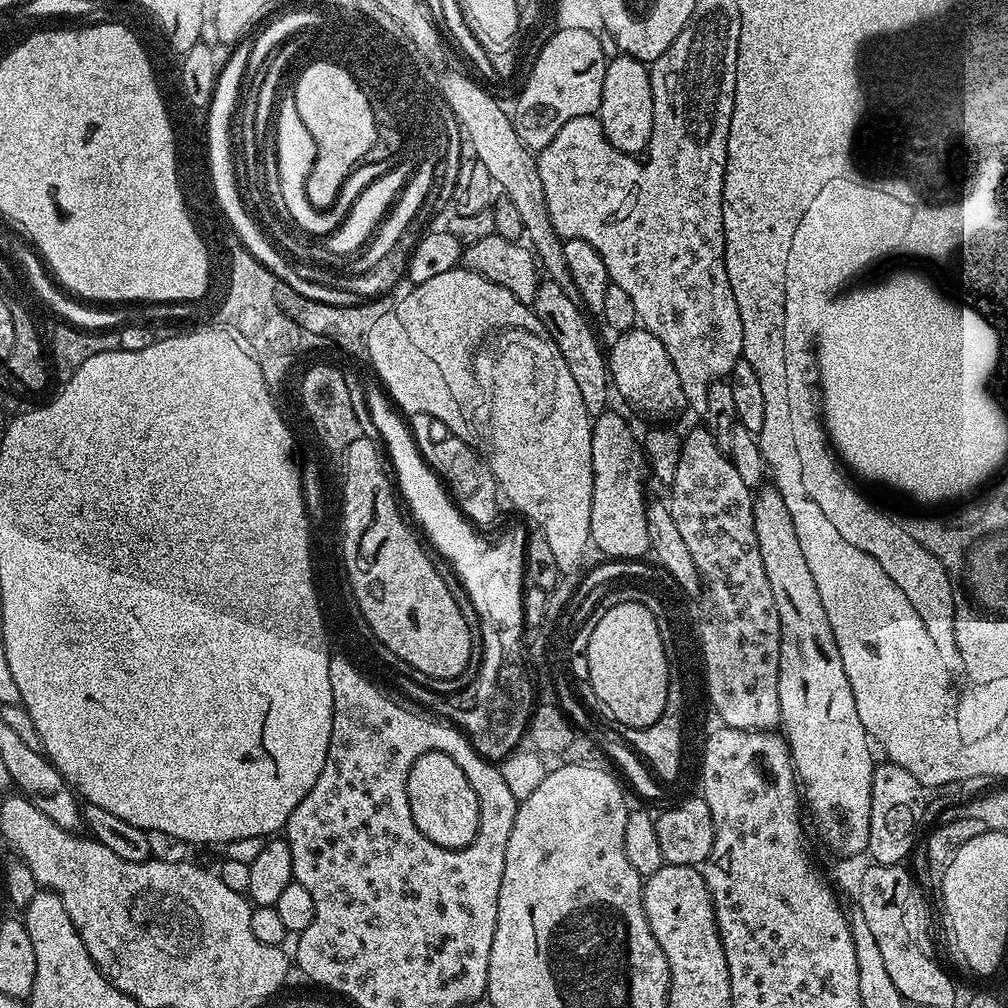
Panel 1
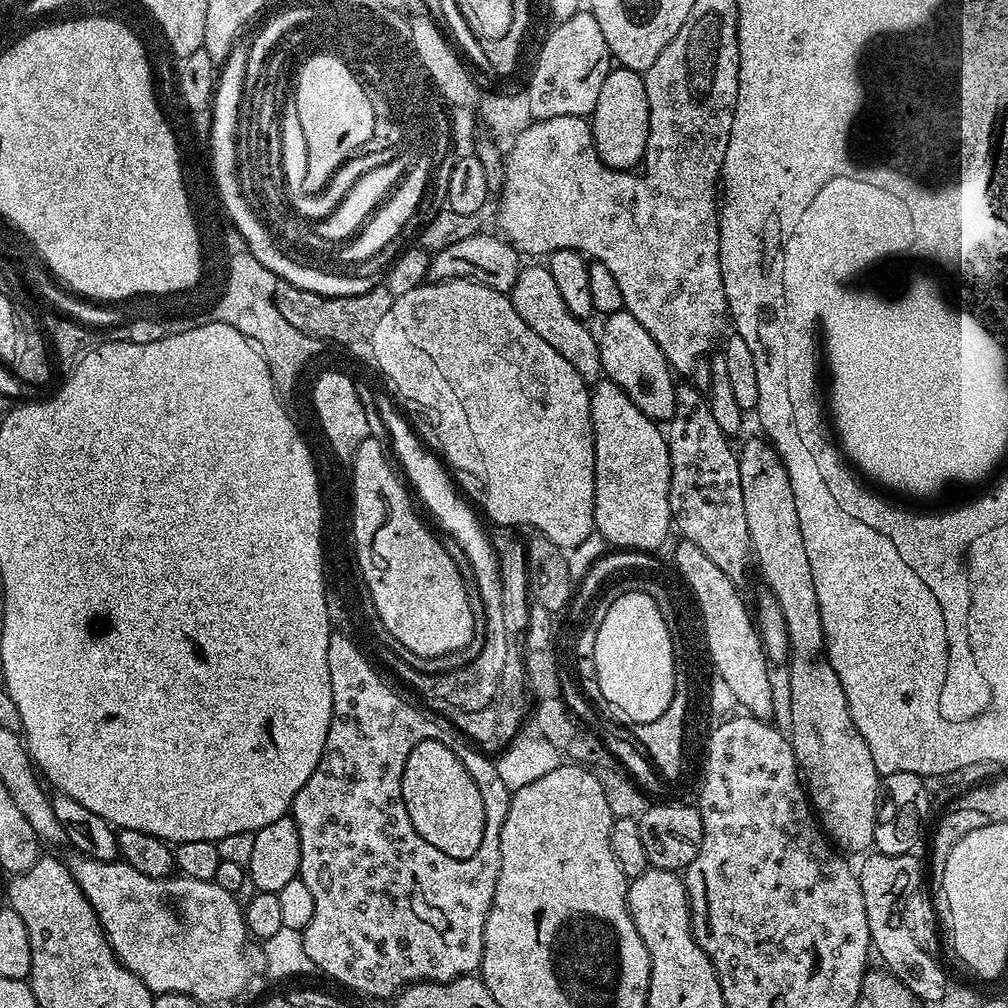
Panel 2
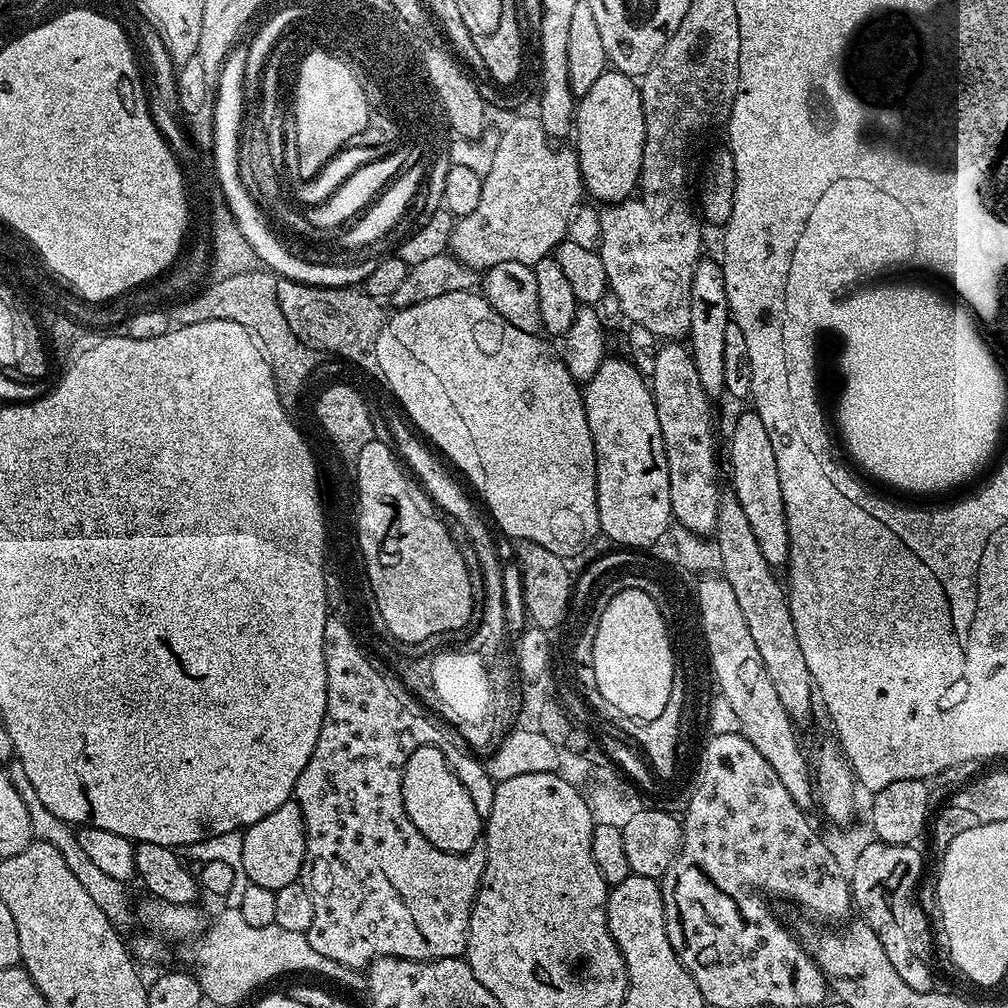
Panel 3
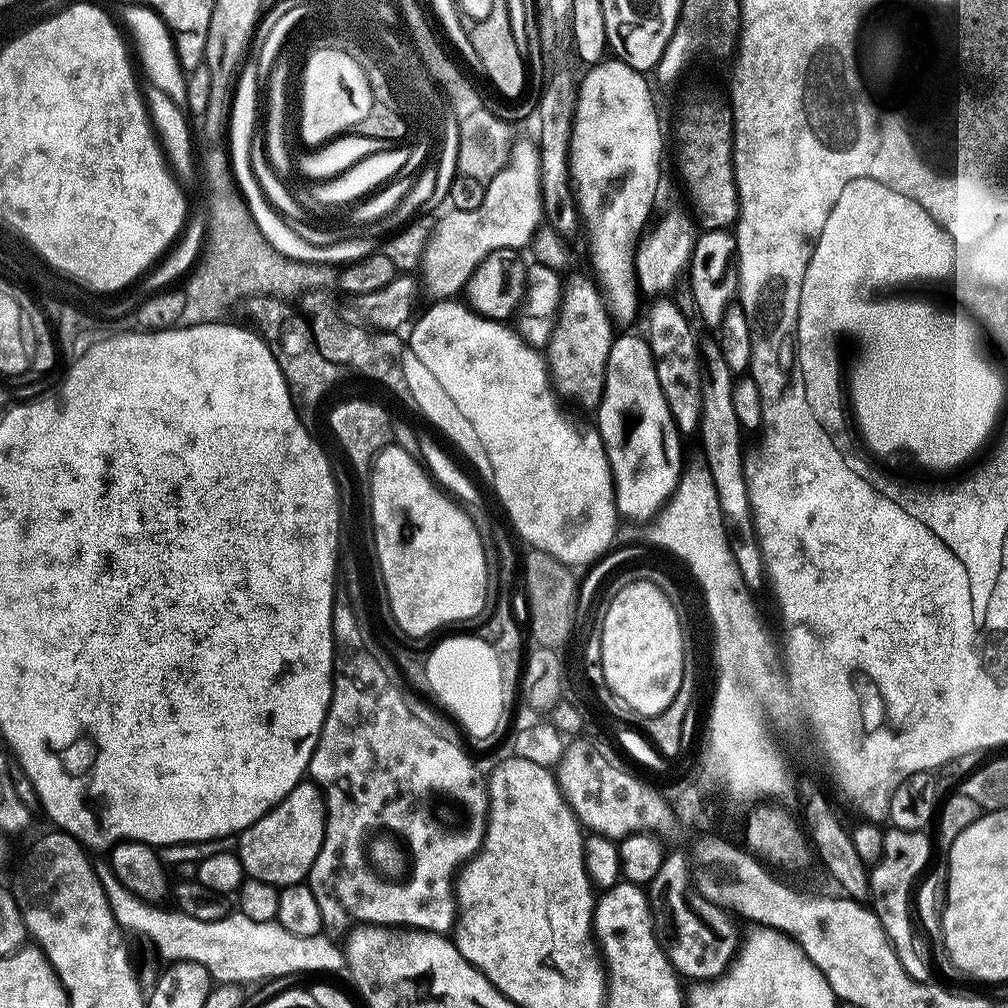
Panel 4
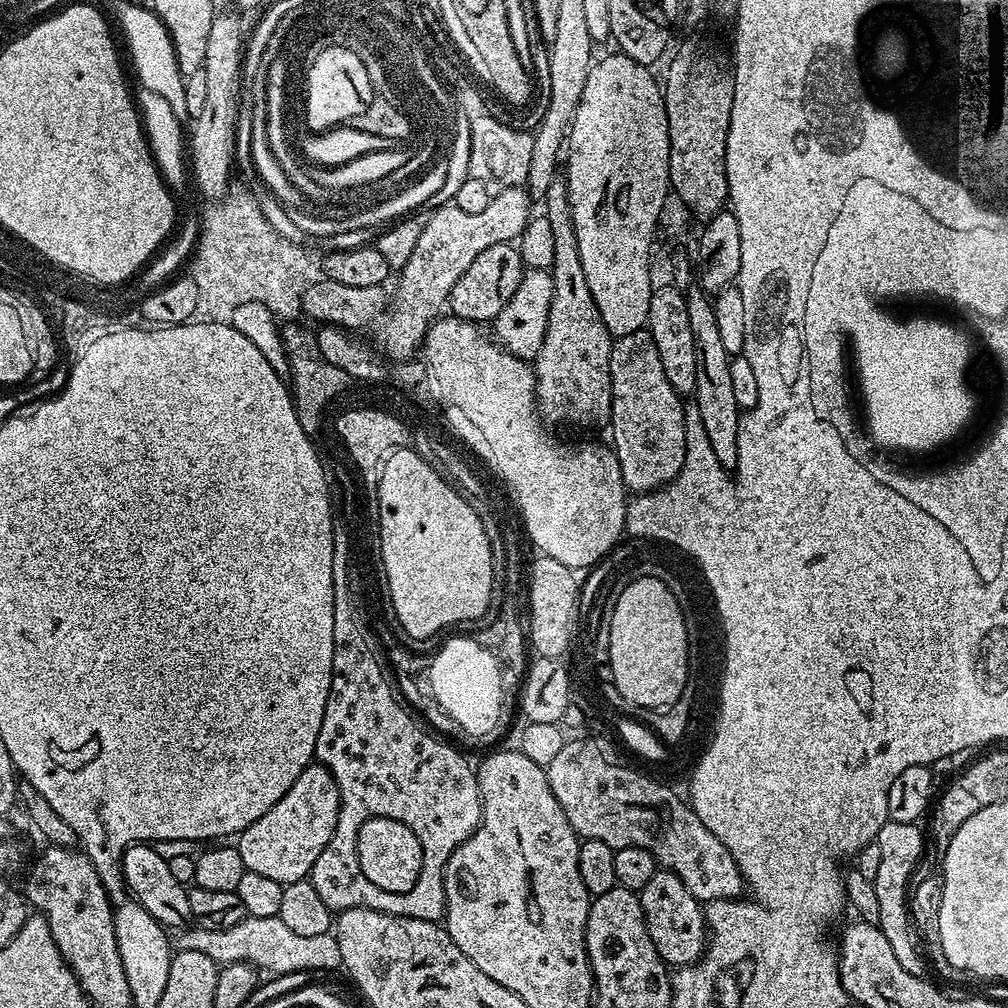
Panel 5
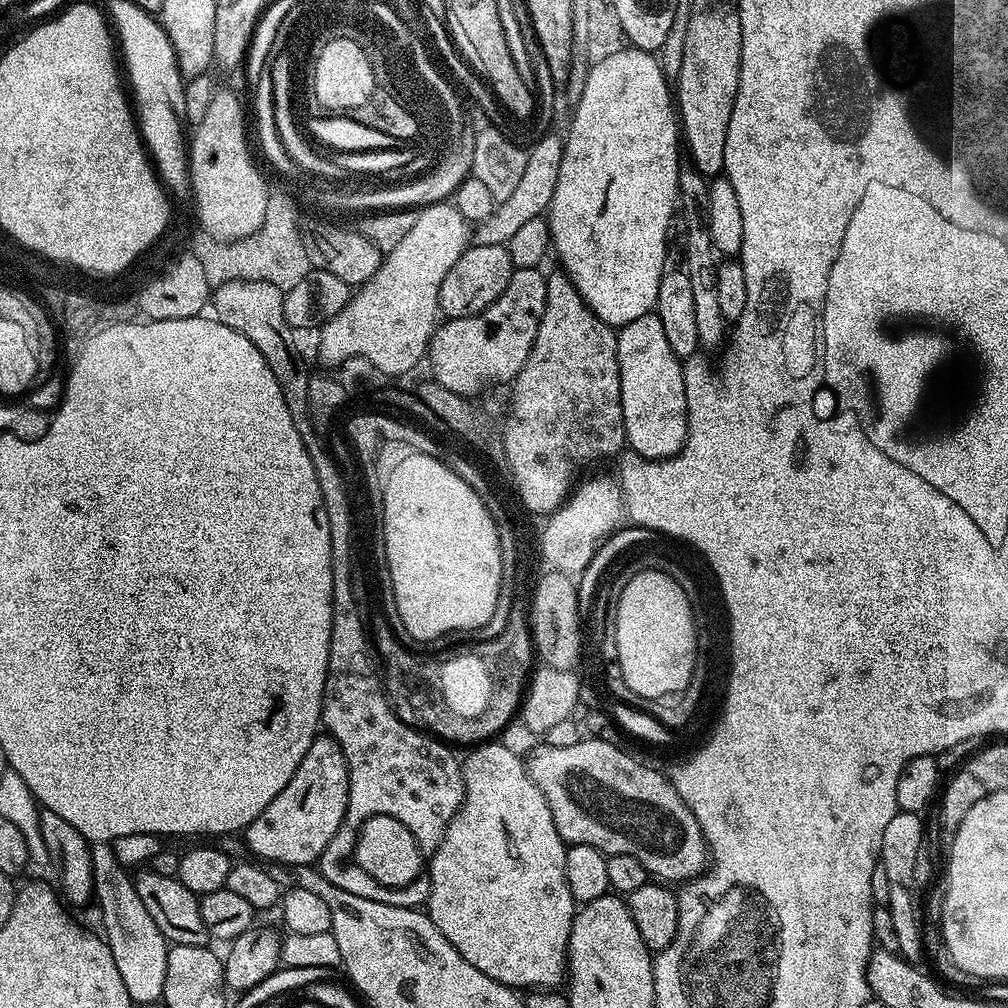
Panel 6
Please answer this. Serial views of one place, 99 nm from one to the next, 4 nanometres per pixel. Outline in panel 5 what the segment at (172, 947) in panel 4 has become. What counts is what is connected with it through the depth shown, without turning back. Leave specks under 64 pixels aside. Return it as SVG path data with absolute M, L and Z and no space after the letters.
M245 915L242 922L223 930L206 930L196 926L181 931L179 936L180 948L198 950L218 966L247 961L257 969L269 968L272 972L312 972L315 968L341 967L335 935L317 934L314 938L306 938L303 934L294 934L294 930L288 929L279 916L254 918Z

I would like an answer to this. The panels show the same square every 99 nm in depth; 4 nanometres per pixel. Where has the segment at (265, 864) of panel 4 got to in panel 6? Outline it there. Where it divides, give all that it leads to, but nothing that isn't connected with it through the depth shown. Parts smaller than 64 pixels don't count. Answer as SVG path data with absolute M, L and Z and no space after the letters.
M317 735L316 741L312 743L306 754L306 758L302 758L294 778L290 778L290 782L274 798L274 802L270 802L270 806L266 806L266 810L262 810L262 814L258 818L254 818L254 822L250 822L250 826L246 830L246 837L248 836L248 844L246 840L247 851L249 848L257 856L253 856L257 861L267 862L272 866L315 865L326 850L326 846L334 838L334 834L342 826L347 809L348 763L344 752L331 735Z

